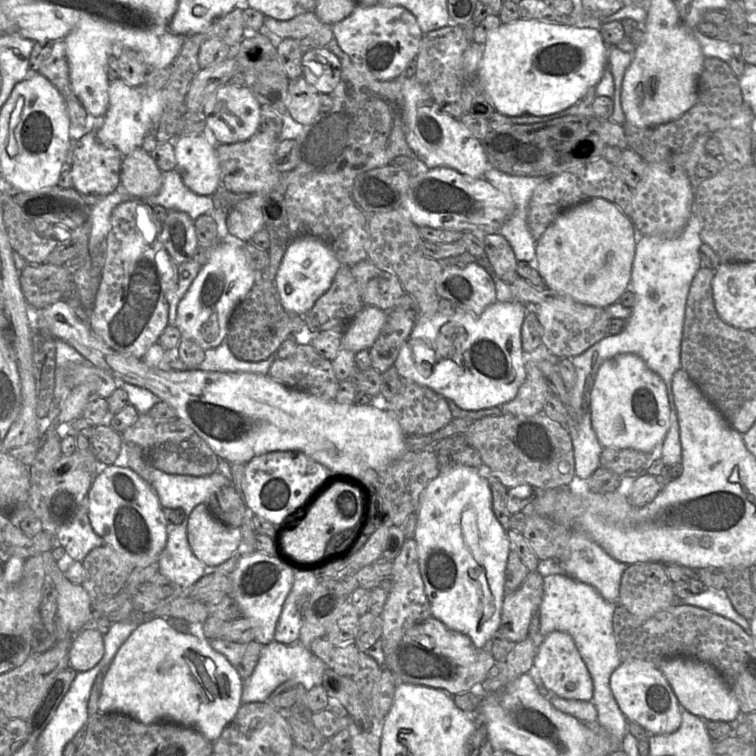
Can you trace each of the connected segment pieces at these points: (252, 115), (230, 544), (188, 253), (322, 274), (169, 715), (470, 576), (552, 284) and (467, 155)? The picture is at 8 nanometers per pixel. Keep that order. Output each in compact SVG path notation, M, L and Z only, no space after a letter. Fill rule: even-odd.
M221 86L209 96L204 105L206 127L211 130L219 144L247 141L259 131L260 107L260 103L246 86Z
M205 503L193 509L187 534L193 554L207 567L219 566L230 559L242 539L240 528L217 520Z
M168 212L161 242L177 265L190 261L197 247L194 221L184 212Z
M305 235L289 242L274 280L284 309L288 313L304 316L330 288L341 265L331 248L321 239ZM286 285L291 285L290 293L286 292Z
M154 617L140 624L117 651L106 672L98 708L100 713L120 712L142 723L183 720L215 741L242 704L243 682L235 666L211 647L209 639L179 633L165 618Z
M456 465L448 472L441 472L422 491L416 514L413 538L432 616L468 636L476 648L489 648L500 627L510 542L492 509L492 493L487 480L479 475L477 468L469 466Z
M593 198L562 211L536 242L537 270L547 288L599 308L619 302L631 283L639 233L614 203Z
M415 77L402 80L402 114L407 143L428 169L449 167L468 177L481 178L490 167L481 141L459 119L442 112Z

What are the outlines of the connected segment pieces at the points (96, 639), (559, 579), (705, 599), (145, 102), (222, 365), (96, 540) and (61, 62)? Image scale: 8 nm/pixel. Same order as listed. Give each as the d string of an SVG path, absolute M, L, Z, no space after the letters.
M87 629L73 636L69 651L70 666L77 672L90 670L104 655L103 634Z
M568 575L543 578L543 596L539 606L540 634L545 637L551 632L561 631L573 638L593 681L591 701L597 710L597 722L621 747L627 733L626 717L610 689L610 677L621 663L612 624L617 606L617 603L606 601L592 586Z
M705 589L704 591L691 594L686 598L679 599L680 604L692 605L714 614L725 617L750 633L749 620L740 615L733 607L724 589Z
M110 80L109 108L105 114L102 126L96 130L97 140L109 147L113 147L126 156L137 148L142 148L145 136L153 130L156 137L156 126L163 111L163 91L148 88L146 85L130 87L122 80Z
M225 339L217 347L205 351L205 358L199 369L210 372L251 372L267 375L271 364L276 358L275 353L266 360L259 362L238 359L231 352Z
M87 497L83 499L73 520L58 529L56 541L71 559L78 562L83 562L94 548L104 543L90 524Z
M64 41L51 43L50 55L39 69L39 73L57 88L64 99L73 94L66 53L67 47Z

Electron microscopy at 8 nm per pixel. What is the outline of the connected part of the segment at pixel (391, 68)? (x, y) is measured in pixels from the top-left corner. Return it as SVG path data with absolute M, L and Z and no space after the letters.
M357 4L352 13L332 25L334 38L355 67L379 81L397 79L413 61L420 48L423 33L415 16L402 6L363 6Z

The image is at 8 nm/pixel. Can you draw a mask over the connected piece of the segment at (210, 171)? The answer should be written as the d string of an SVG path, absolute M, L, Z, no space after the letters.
M202 134L179 136L168 142L174 146L175 170L184 185L197 195L212 196L221 187L214 147Z

